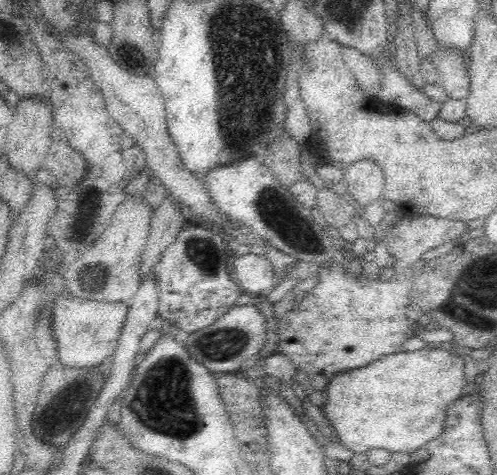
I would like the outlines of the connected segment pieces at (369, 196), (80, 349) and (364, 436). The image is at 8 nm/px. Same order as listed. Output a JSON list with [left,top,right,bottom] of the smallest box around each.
[[344,159,385,210],[52,294,128,368],[318,345,467,454]]

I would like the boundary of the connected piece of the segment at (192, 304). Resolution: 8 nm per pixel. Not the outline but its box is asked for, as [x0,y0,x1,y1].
[152,221,242,334]

